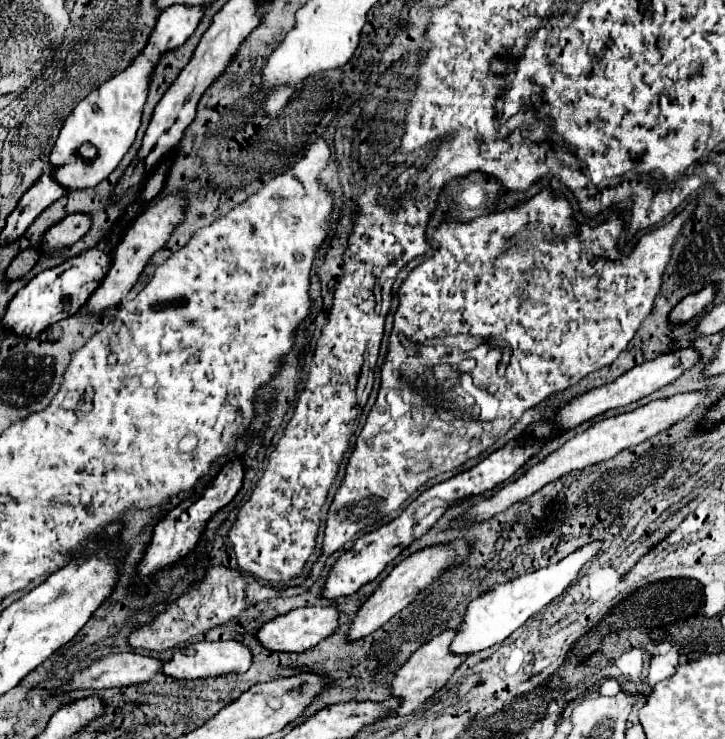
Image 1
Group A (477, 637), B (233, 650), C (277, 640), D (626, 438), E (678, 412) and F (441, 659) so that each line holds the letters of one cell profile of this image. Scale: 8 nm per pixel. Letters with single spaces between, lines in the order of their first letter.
A
B
C
D E
F

